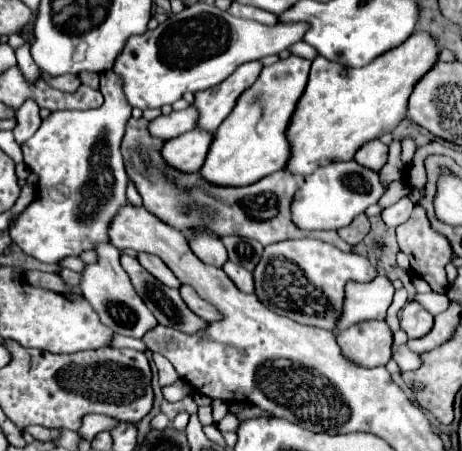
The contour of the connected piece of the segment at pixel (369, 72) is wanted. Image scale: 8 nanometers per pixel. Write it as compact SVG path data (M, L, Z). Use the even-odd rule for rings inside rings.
M415 32L405 44L393 48L363 68L349 68L317 56L311 66L307 88L297 104L287 130L291 144L289 172L307 176L331 162L353 160L353 154L367 142L393 132L407 118L407 102L413 84L439 60L439 46L433 34Z

